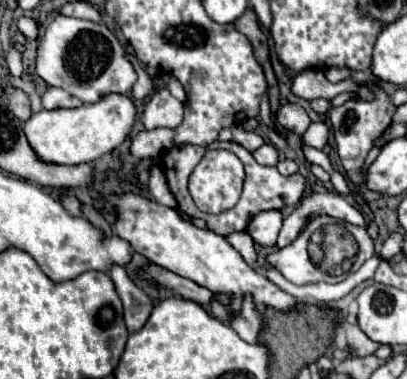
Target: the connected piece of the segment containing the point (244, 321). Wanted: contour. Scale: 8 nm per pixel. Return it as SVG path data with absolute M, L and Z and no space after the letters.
M246 296L240 314L236 314L236 316L230 320L230 326L236 330L236 334L238 334L244 342L254 344L254 342L258 340L258 328L262 328L262 314L254 308L250 296Z

